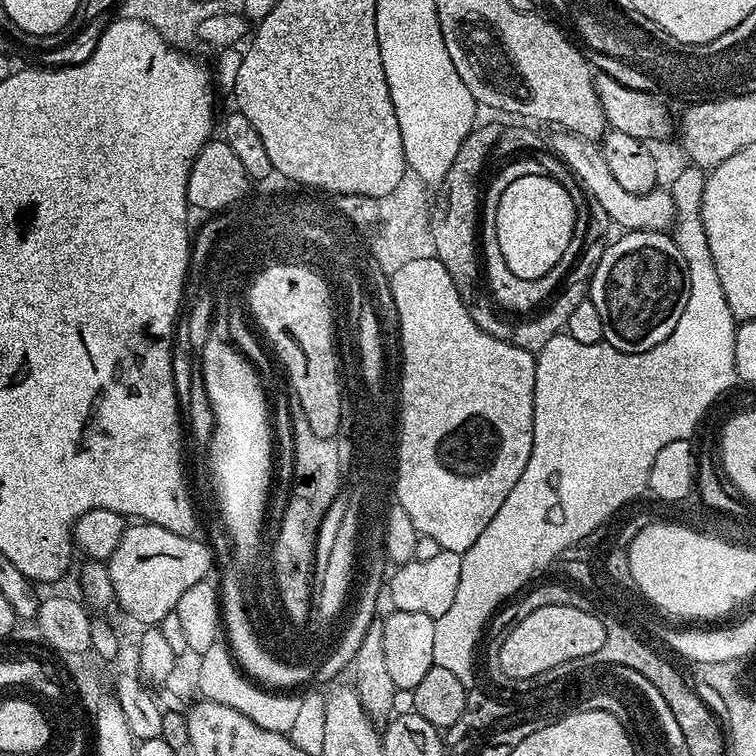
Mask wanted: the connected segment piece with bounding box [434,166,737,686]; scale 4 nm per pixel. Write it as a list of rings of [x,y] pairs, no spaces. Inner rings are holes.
[[[687,166],[672,180],[670,191],[674,198],[676,207],[676,223],[674,225],[674,239],[676,245],[682,250],[682,258],[688,267],[688,297],[686,298],[686,310],[682,310],[682,318],[678,318],[678,326],[674,326],[674,334],[666,338],[666,342],[658,342],[645,352],[619,352],[603,342],[599,344],[587,344],[586,342],[574,342],[567,334],[561,334],[550,338],[542,350],[535,353],[536,357],[536,377],[534,378],[534,446],[530,450],[530,462],[526,462],[526,470],[522,470],[522,478],[514,485],[514,490],[510,490],[510,498],[502,502],[498,514],[490,518],[486,530],[478,534],[478,542],[470,546],[470,550],[462,553],[462,578],[458,582],[458,591],[454,597],[454,603],[446,614],[437,618],[434,626],[434,664],[442,666],[442,670],[450,670],[450,674],[458,677],[458,682],[465,686],[475,685],[476,680],[476,643],[480,636],[485,635],[486,629],[493,616],[505,602],[511,601],[529,583],[535,572],[543,570],[547,564],[552,564],[560,560],[562,550],[568,546],[573,546],[580,538],[589,534],[595,528],[605,526],[608,519],[619,510],[623,504],[628,504],[641,491],[648,486],[648,475],[650,466],[654,466],[654,458],[658,458],[658,450],[675,440],[687,440],[693,434],[692,431],[700,424],[700,419],[704,416],[704,411],[727,390],[731,384],[737,383],[736,367],[734,366],[734,338],[736,337],[737,321],[732,315],[730,306],[726,302],[726,294],[722,294],[722,282],[718,282],[718,270],[714,270],[714,258],[710,258],[710,246],[706,242],[706,226],[702,226],[702,190],[706,179],[706,172],[703,168]]]

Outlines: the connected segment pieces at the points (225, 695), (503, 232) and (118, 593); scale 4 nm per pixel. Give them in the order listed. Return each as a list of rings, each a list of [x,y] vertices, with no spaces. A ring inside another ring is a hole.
[[[224,642],[212,645],[210,650],[198,657],[198,663],[200,665],[196,668],[196,684],[200,687],[199,695],[203,699],[230,706],[230,710],[238,710],[238,714],[246,714],[246,718],[262,726],[262,730],[274,730],[285,734],[290,732],[302,705],[299,695],[289,694],[284,690],[269,690],[261,686],[242,671]]]
[[[516,174],[512,178],[503,185],[496,211],[498,250],[502,250],[506,266],[510,266],[510,271],[518,278],[541,281],[546,272],[557,265],[560,252],[567,244],[576,202],[564,182],[553,176]]]
[[[132,522],[125,527],[122,538],[106,563],[115,603],[124,607],[140,626],[159,625],[166,614],[176,611],[182,594],[208,576],[212,556],[207,546],[196,539],[170,534],[170,530],[157,524]]]

